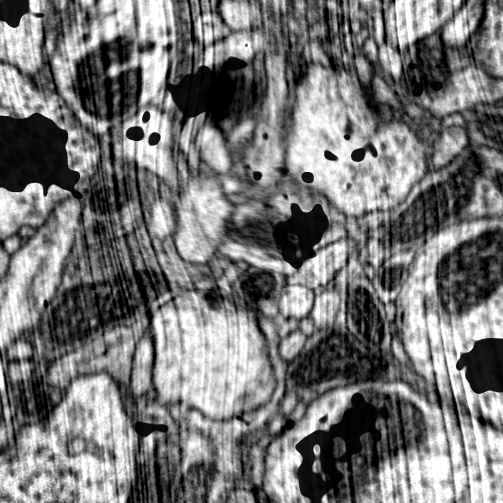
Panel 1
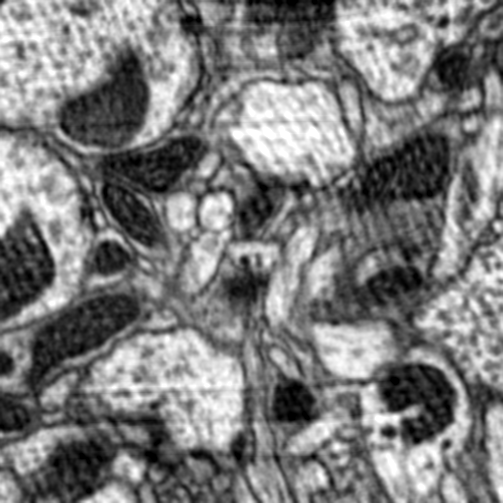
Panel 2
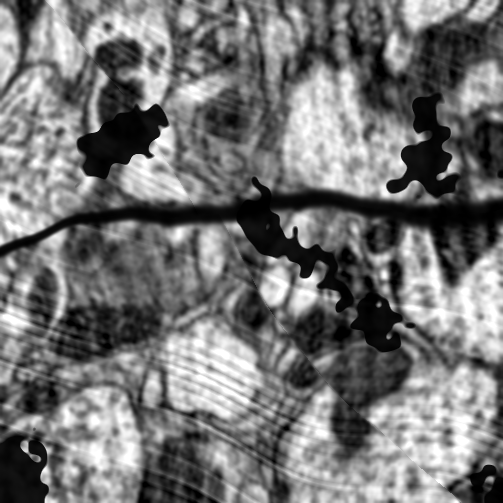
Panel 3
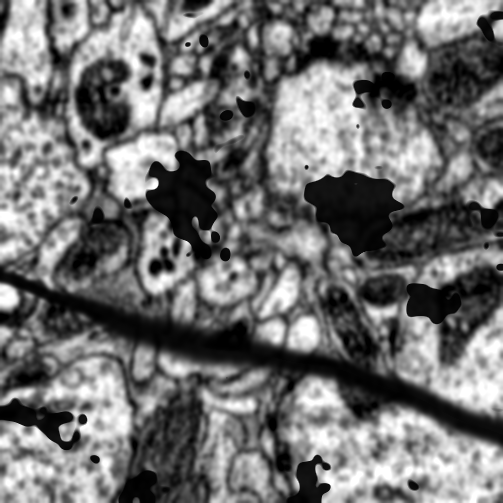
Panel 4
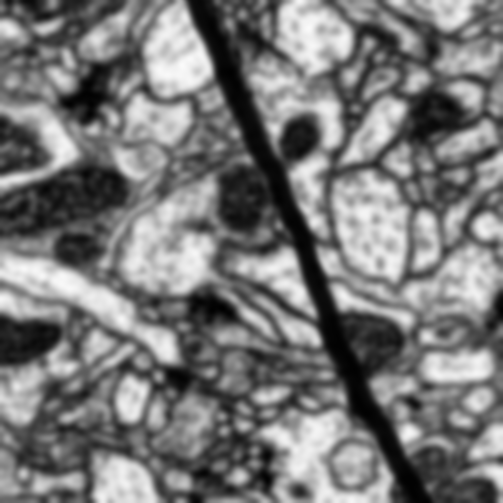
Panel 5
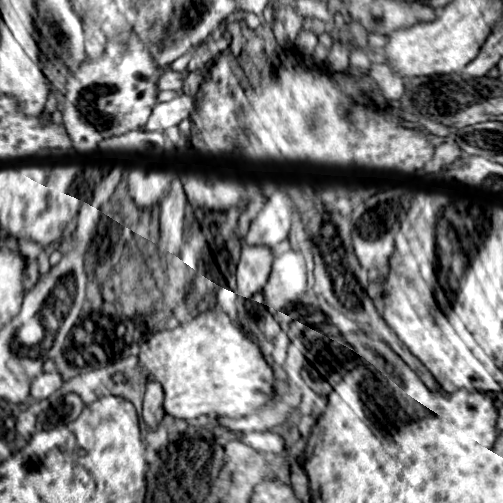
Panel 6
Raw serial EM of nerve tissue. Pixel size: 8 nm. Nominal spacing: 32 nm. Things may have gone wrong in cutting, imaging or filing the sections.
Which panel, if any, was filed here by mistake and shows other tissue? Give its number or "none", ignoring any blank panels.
5

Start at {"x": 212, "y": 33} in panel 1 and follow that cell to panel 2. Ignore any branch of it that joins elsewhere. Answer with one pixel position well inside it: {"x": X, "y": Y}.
{"x": 336, "y": 454}

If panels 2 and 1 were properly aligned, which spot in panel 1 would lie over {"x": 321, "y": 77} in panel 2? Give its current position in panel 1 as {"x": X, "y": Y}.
{"x": 157, "y": 406}

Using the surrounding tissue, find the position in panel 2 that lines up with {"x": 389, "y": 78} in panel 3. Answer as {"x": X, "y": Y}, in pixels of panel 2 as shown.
{"x": 135, "y": 446}

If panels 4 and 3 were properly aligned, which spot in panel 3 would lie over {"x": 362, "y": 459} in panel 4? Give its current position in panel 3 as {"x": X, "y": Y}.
{"x": 353, "y": 486}

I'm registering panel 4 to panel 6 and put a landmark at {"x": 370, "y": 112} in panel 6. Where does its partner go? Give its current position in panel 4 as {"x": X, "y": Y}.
{"x": 394, "y": 95}

